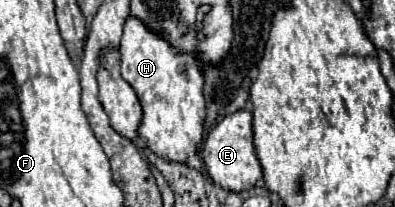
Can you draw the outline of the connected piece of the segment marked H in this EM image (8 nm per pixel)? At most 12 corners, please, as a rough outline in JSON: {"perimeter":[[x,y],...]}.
{"perimeter":[[138,18],[120,40],[138,134],[186,164],[204,134],[204,78]]}

